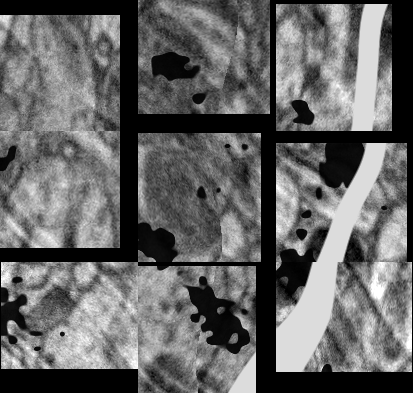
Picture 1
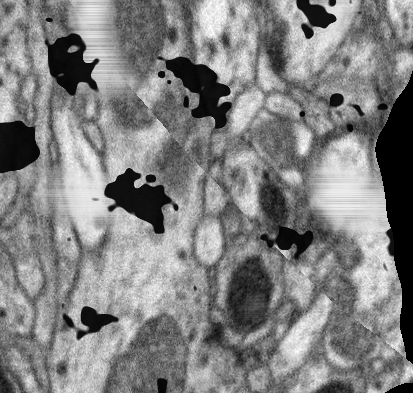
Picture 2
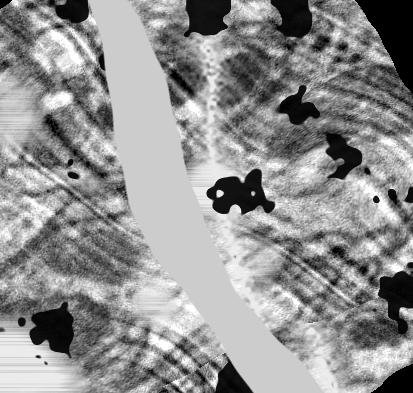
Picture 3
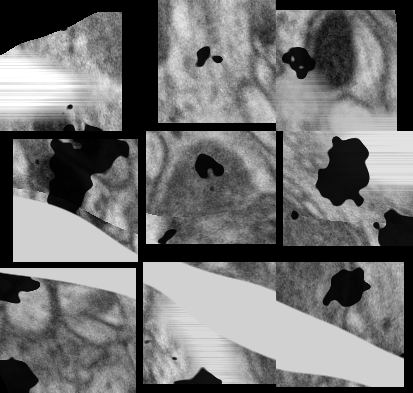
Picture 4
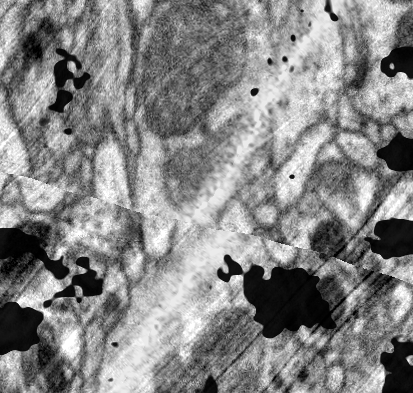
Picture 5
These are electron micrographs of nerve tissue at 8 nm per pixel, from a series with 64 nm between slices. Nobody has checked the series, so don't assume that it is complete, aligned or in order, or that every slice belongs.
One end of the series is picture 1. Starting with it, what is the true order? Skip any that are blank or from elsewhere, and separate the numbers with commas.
1, 4, 5, 3, 2

